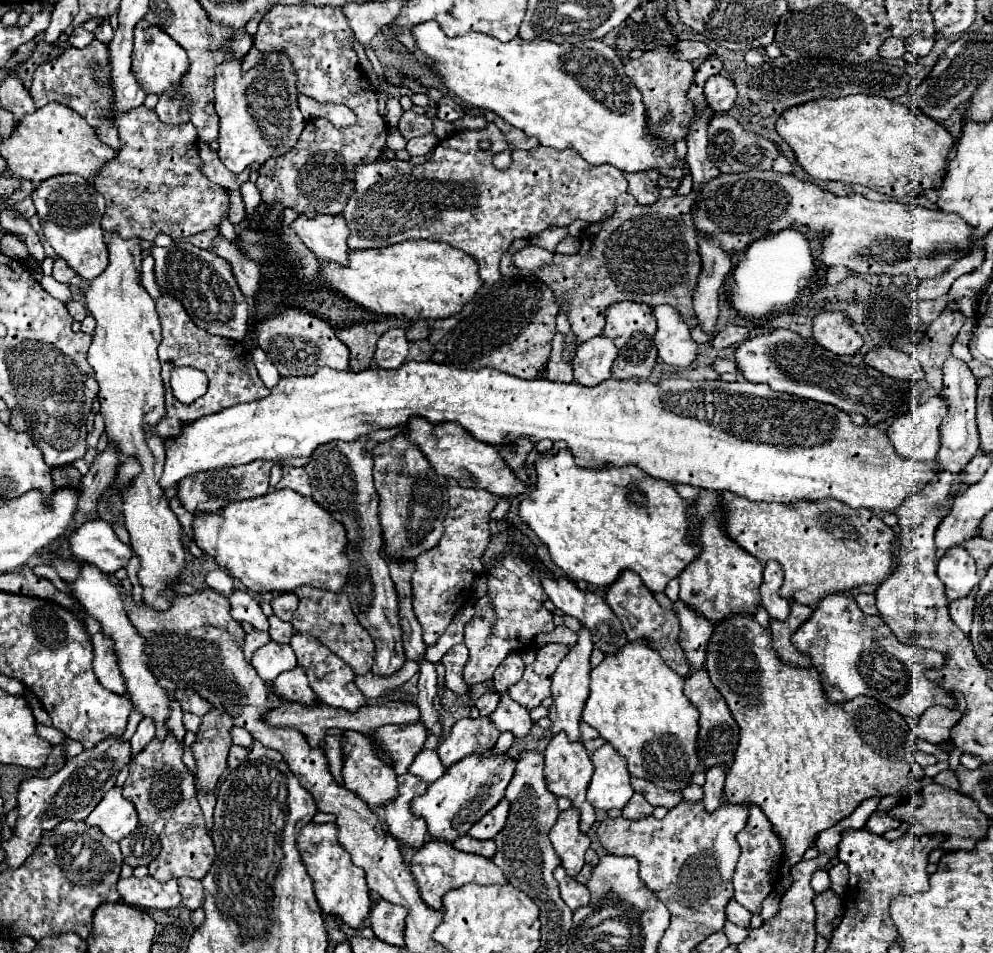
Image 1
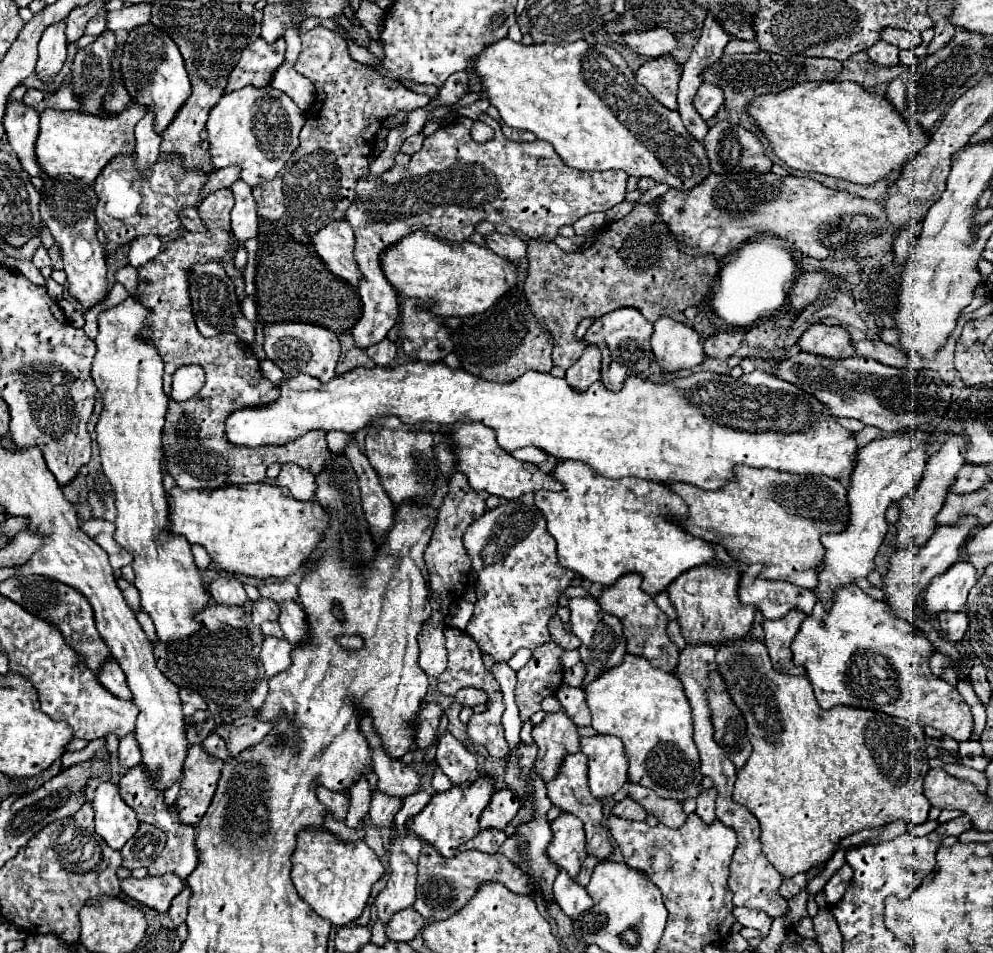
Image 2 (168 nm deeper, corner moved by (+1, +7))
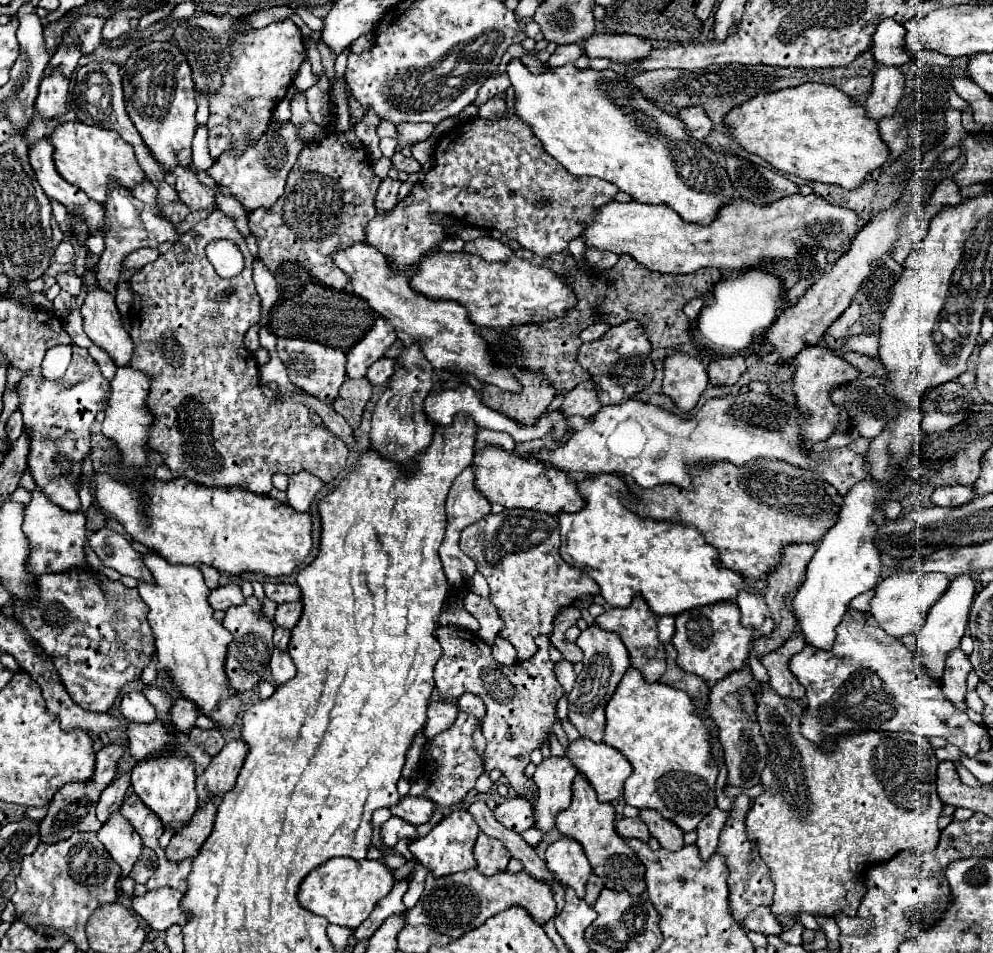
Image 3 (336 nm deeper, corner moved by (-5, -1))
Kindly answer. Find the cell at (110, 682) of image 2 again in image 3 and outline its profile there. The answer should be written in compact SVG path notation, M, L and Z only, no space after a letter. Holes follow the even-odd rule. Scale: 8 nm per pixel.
M129 691L121 697L121 713L125 719L135 721L135 723L151 723L155 721L155 709L153 705L145 699L143 693L137 691Z

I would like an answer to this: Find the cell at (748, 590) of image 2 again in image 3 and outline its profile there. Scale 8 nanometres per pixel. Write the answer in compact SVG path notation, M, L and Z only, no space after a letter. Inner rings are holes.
M741 591L737 597L737 605L741 609L741 623L757 629L761 635L769 635L775 627L771 611L765 603L763 593L747 593Z

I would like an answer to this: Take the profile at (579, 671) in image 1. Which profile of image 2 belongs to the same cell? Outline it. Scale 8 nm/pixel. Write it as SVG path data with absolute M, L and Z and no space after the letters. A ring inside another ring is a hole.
M549 713L545 721L533 727L533 741L539 747L535 767L541 771L541 779L553 781L561 769L563 759L569 753L579 751L579 733L575 723L563 713Z

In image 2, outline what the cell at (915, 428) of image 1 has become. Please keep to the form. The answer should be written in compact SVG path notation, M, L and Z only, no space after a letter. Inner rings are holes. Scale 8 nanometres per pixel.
M915 431L913 435L909 433L895 433L895 435L889 435L889 437L881 437L877 441L871 441L869 445L865 445L859 455L857 455L857 467L853 469L853 479L849 479L849 523L845 527L845 531L841 533L825 533L821 535L821 545L825 549L825 555L823 555L823 563L821 567L817 567L817 579L819 583L811 589L813 595L817 597L817 601L829 609L833 605L833 595L835 591L839 591L841 587L847 587L851 583L855 583L855 579L859 577L867 577L873 569L875 569L875 555L883 543L883 537L887 533L887 521L885 521L885 511L891 503L899 501L901 497L909 495L917 483L921 483L921 475L923 475L923 469L925 469L925 445L923 445L923 439L927 437L925 431Z

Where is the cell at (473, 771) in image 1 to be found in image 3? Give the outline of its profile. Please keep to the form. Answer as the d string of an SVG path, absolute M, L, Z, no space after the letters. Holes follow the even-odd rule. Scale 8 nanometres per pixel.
M455 809L453 813L449 813L447 817L443 817L425 837L419 839L411 839L409 841L409 851L429 869L433 871L433 875L443 877L443 875L451 875L457 871L467 871L475 867L475 857L473 857L473 847L475 847L475 839L481 833L477 821L473 819L473 815L465 809Z

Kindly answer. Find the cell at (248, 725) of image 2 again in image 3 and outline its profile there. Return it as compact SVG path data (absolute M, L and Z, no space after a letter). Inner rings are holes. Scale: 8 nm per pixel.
M243 739L229 741L219 755L213 757L207 771L197 777L197 793L199 801L205 801L207 795L221 795L235 785L235 779L241 771L243 759L247 757L249 745Z

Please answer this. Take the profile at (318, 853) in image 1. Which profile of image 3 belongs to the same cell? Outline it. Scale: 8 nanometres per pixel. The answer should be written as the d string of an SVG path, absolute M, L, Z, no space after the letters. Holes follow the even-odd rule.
M333 857L313 869L299 885L297 899L311 913L325 917L333 925L357 929L375 909L375 905L393 889L395 879L383 861L355 861L351 857Z

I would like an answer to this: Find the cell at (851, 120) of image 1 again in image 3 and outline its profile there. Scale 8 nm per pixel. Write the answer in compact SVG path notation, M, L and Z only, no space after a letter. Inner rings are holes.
M803 83L793 89L757 95L755 99L739 107L733 107L727 113L725 123L733 127L731 135L749 153L763 157L779 171L785 171L789 175L797 175L809 181L821 181L821 183L831 183L845 189L857 189L865 183L865 179L873 175L873 171L879 171L889 163L889 147L879 135L879 121L871 119L863 105L855 103L849 95L835 89L833 85Z

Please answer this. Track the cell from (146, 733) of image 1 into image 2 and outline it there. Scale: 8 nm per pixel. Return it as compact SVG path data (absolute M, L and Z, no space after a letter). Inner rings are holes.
M131 733L131 735L121 739L121 745L119 745L119 765L129 769L129 767L137 765L139 761L141 761L141 751L137 747L137 741L135 741L133 733Z

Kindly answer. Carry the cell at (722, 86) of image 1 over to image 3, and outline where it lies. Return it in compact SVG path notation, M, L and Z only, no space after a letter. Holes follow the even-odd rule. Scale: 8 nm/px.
M703 107L681 109L677 117L687 125L687 129L691 131L691 137L695 137L695 139L705 139L711 131L711 125L713 125Z

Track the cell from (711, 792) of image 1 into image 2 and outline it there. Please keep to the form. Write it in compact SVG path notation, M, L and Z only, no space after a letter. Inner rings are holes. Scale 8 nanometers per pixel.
M705 789L697 797L697 811L695 813L701 817L703 823L715 821L715 797L717 797L715 789Z

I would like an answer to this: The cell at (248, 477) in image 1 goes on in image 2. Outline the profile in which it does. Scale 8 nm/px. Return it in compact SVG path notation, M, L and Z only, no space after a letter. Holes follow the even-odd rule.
M219 189L211 193L199 207L201 221L213 229L213 235L197 235L185 233L175 241L167 241L159 255L139 267L139 283L135 291L135 299L149 309L149 319L145 329L139 337L151 341L165 363L163 373L163 387L165 393L171 393L171 375L175 369L195 363L203 367L207 381L199 395L189 401L169 401L165 413L165 427L163 427L163 453L165 453L165 467L173 475L175 483L189 491L201 489L217 489L223 485L243 485L243 483L261 483L265 479L265 469L271 463L297 463L299 467L319 475L323 465L331 459L331 451L325 441L325 431L311 431L309 435L301 435L293 443L285 443L281 447L233 447L225 439L225 419L231 411L239 411L245 407L261 407L273 403L277 399L279 387L273 385L269 379L263 379L259 373L259 359L255 357L251 345L237 339L237 335L215 335L205 339L193 321L191 303L189 303L189 271L193 263L209 263L221 261L227 269L227 275L233 279L239 303L245 296L245 279L243 271L235 269L235 251L239 245L233 247L233 233L231 233L231 213L233 209L233 193L229 189ZM227 247L233 247L229 253Z

